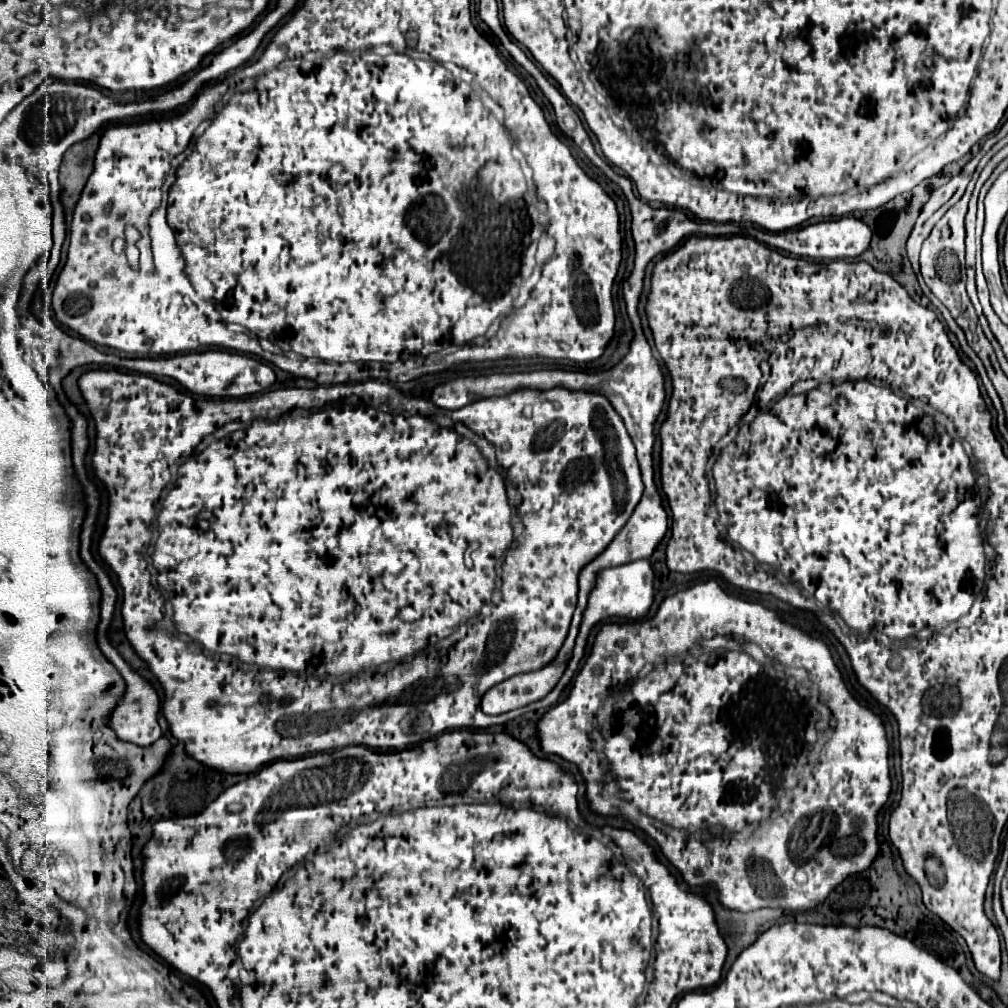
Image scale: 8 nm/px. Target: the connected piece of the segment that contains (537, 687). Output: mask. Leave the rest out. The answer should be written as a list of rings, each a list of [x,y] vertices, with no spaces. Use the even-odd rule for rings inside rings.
[[[580,600],[578,606],[576,606],[576,610],[574,610],[572,624],[570,624],[570,630],[568,630],[568,636],[566,636],[562,648],[558,650],[558,656],[556,656],[546,668],[540,668],[540,670],[528,672],[528,674],[512,676],[512,678],[508,678],[508,680],[504,680],[504,682],[492,686],[492,688],[482,696],[482,710],[484,710],[486,714],[504,714],[504,712],[522,708],[522,706],[526,706],[526,704],[530,704],[530,702],[536,702],[536,700],[544,698],[544,696],[554,688],[554,684],[560,680],[560,676],[562,676],[562,672],[564,672],[564,668],[566,668],[570,656],[572,656],[572,648],[574,648],[574,640],[576,640],[576,636],[578,636],[578,626],[580,626],[584,608],[586,608],[586,606],[584,606],[584,600]]]

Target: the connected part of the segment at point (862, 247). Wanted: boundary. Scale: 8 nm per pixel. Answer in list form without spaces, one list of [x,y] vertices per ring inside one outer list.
[[[840,218],[820,224],[810,224],[800,230],[786,230],[786,232],[762,232],[762,240],[768,246],[790,252],[800,258],[818,258],[818,260],[840,260],[840,258],[858,258],[862,252],[868,250],[872,238],[872,230],[856,220],[856,218]]]

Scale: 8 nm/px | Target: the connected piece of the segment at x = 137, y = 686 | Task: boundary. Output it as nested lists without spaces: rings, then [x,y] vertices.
[[[110,644],[110,662],[118,668],[122,678],[126,680],[126,694],[124,694],[122,702],[112,710],[112,716],[108,718],[108,726],[114,728],[118,738],[122,738],[126,742],[132,742],[138,746],[150,746],[152,742],[156,742],[162,736],[162,730],[158,726],[158,712],[160,712],[158,692],[152,688],[150,682],[146,682],[140,674],[136,674],[128,662],[124,662],[124,658],[118,654],[118,650],[112,644]]]

